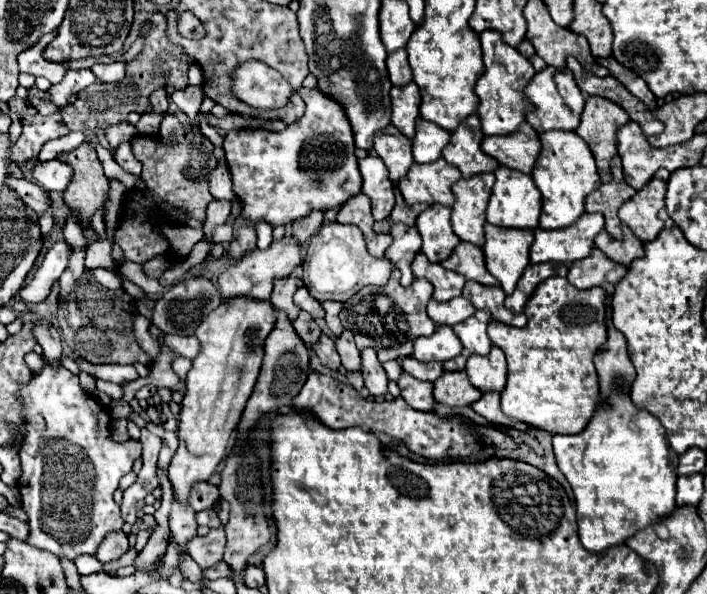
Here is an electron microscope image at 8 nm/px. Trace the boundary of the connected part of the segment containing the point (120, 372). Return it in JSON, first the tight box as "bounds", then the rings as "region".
{"bounds":[92,364,138,384],"region":[[[108,364],[108,366],[92,366],[92,374],[96,378],[102,380],[110,380],[114,384],[124,384],[124,382],[132,382],[138,378],[138,372],[134,370],[134,366],[122,366],[122,364]]]}

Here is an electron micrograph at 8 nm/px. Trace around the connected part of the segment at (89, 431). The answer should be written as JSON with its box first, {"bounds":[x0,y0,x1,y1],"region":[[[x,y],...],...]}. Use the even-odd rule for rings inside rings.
{"bounds":[16,366,142,560],"region":[[[44,366],[16,392],[16,398],[22,404],[24,424],[24,440],[20,446],[22,476],[18,480],[18,488],[22,494],[22,508],[26,510],[30,524],[30,538],[26,542],[42,550],[50,550],[58,558],[74,560],[80,554],[94,554],[104,534],[122,528],[120,506],[112,496],[120,478],[132,470],[134,460],[140,456],[142,444],[134,440],[122,444],[112,442],[108,430],[110,416],[106,408],[82,392],[78,376],[62,366]]]}

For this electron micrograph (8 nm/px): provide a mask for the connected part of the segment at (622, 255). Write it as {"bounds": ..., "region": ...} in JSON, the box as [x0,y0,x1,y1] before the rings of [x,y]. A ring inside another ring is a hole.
{"bounds":[594,224,642,264],"region":[[[622,224],[622,240],[614,240],[610,238],[610,234],[606,234],[606,230],[602,230],[596,238],[594,238],[594,244],[596,248],[600,248],[610,260],[614,262],[622,262],[622,264],[630,264],[632,260],[640,258],[642,256],[642,242],[634,236],[634,232]]]}

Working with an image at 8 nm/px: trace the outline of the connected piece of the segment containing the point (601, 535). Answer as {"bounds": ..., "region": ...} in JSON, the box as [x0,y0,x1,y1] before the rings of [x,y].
{"bounds":[554,390,678,552],"region":[[[614,390],[606,400],[610,404],[598,406],[588,426],[578,434],[556,434],[554,436],[554,454],[562,474],[568,478],[574,498],[576,498],[576,520],[578,520],[578,536],[586,550],[604,552],[610,546],[624,544],[626,538],[634,536],[638,530],[648,526],[650,522],[668,516],[676,508],[676,468],[678,454],[666,440],[664,428],[660,420],[648,410],[638,408],[628,392]]]}

